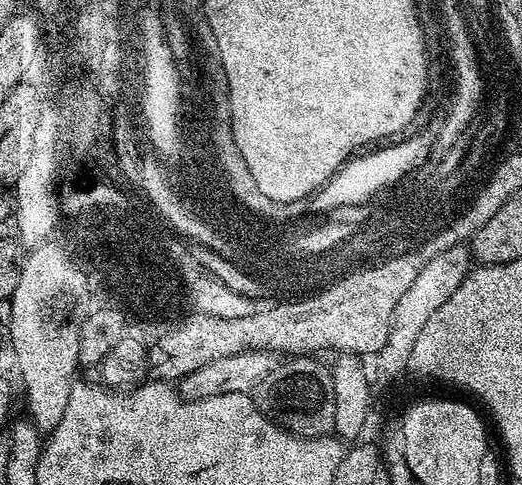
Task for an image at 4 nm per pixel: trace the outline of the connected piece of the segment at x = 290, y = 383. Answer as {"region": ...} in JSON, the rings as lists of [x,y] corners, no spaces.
{"region":[[[289,357],[286,363],[278,362],[263,381],[251,392],[253,404],[269,416],[270,419],[281,424],[286,431],[293,435],[300,435],[302,439],[317,439],[320,435],[327,435],[333,431],[335,425],[335,398],[332,384],[332,373],[328,366],[320,363],[317,357]]]}

